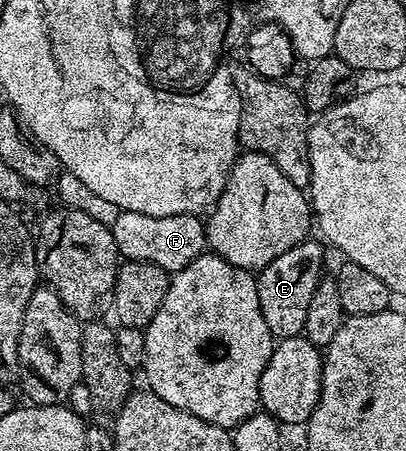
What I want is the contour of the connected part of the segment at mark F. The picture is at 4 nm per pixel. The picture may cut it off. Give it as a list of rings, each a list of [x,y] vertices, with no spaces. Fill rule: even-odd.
[[[120,211],[111,225],[111,234],[123,261],[144,261],[161,267],[169,275],[180,273],[193,259],[203,256],[208,248],[204,222],[193,213],[177,215],[141,215]]]

